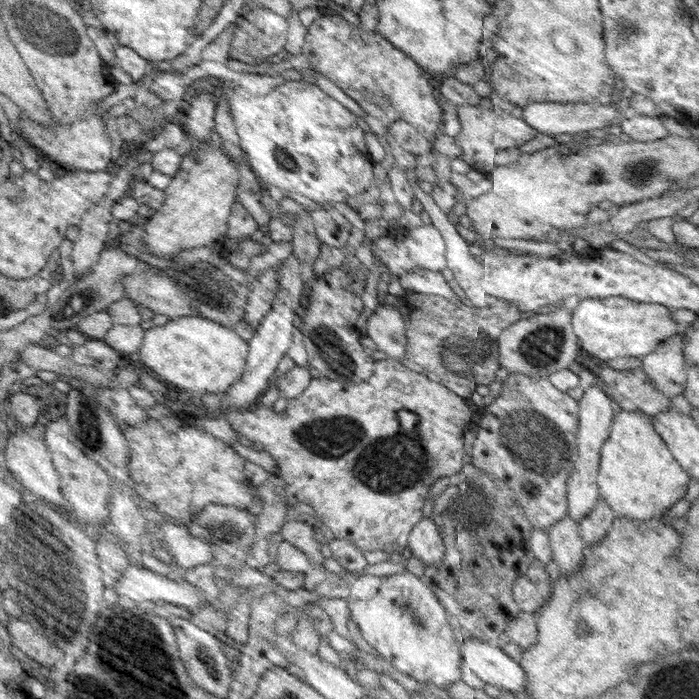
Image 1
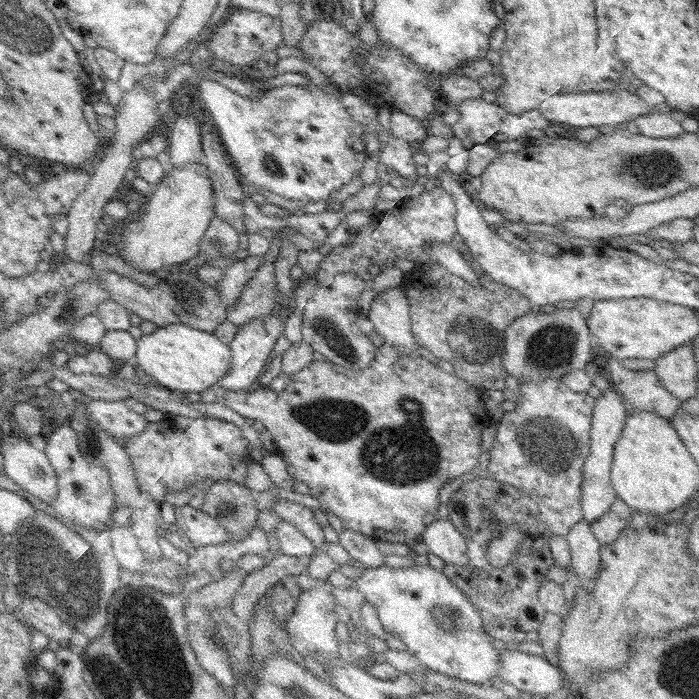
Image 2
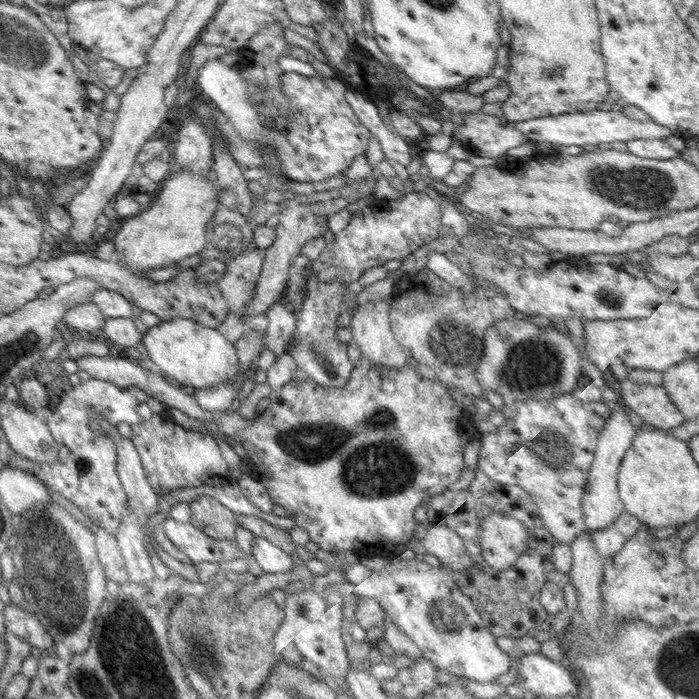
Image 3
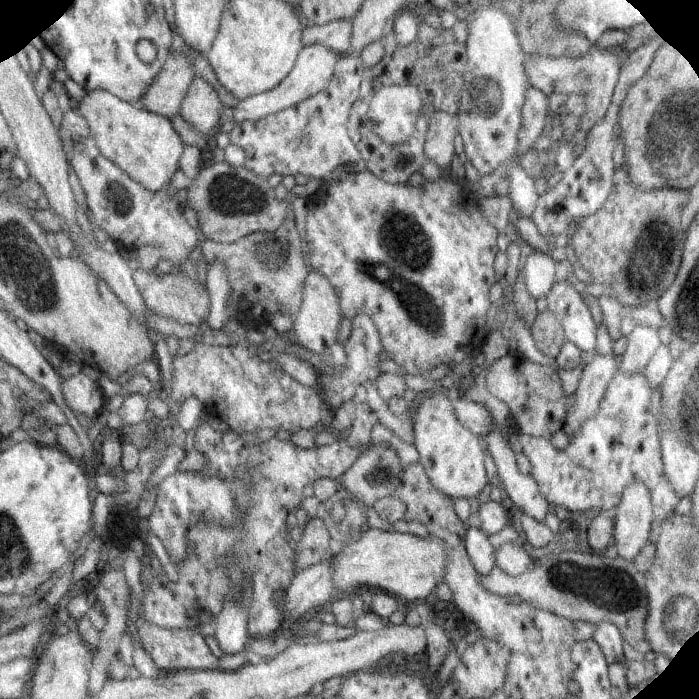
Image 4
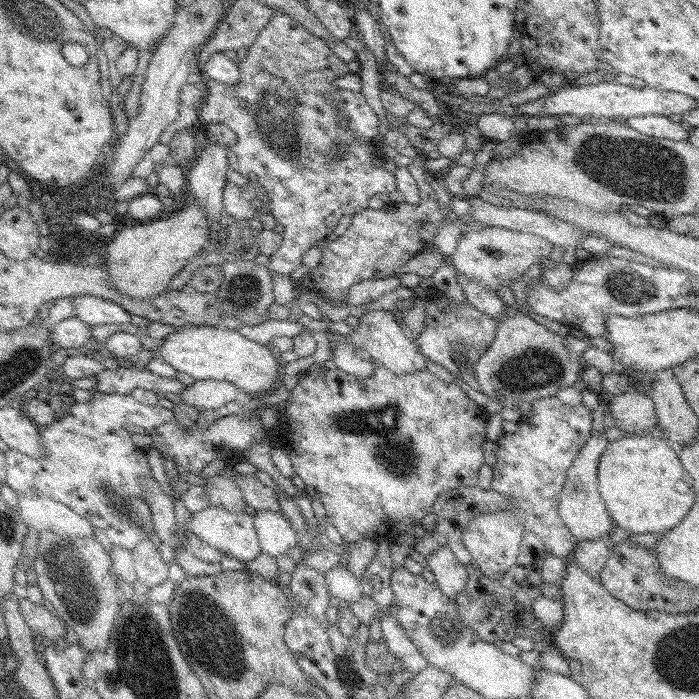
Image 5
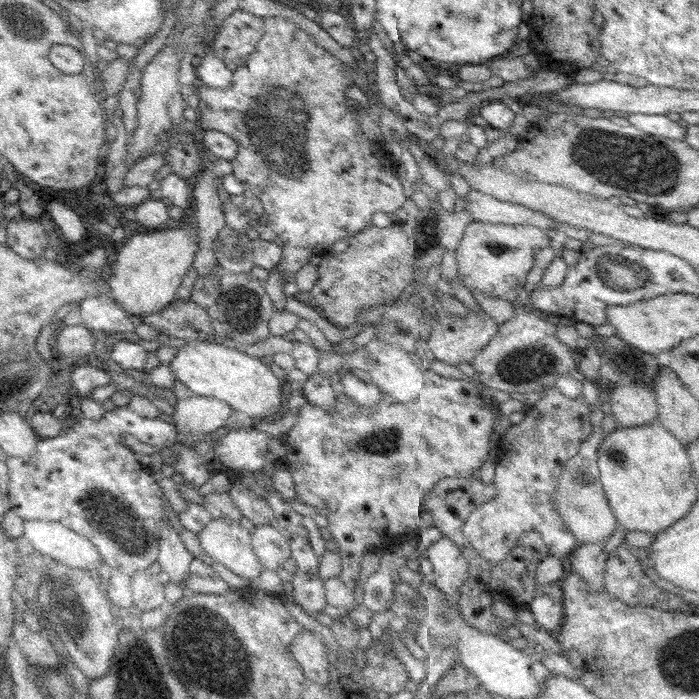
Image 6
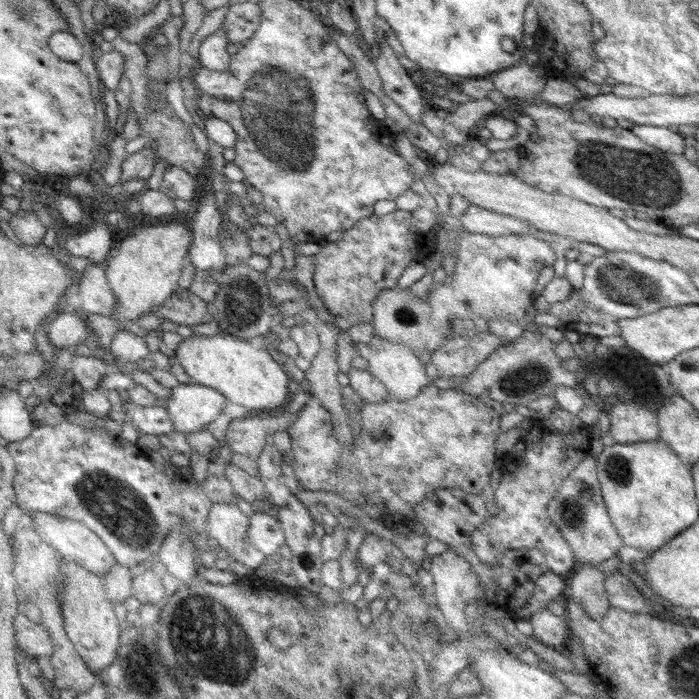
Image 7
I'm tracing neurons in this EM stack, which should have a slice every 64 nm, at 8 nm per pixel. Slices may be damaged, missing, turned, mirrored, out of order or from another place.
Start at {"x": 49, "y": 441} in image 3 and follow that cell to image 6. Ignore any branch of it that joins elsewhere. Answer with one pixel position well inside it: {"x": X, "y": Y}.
{"x": 13, "y": 436}

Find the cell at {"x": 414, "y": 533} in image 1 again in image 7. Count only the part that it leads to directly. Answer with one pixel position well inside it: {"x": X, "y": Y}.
{"x": 453, "y": 584}

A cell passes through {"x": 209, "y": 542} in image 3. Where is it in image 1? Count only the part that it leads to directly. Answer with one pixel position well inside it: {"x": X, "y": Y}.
{"x": 189, "y": 552}

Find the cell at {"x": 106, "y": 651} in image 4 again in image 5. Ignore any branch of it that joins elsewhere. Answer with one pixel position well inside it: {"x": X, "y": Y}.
{"x": 331, "y": 15}

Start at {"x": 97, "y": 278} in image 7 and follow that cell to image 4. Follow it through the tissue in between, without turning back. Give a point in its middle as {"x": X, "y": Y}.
{"x": 482, "y": 553}

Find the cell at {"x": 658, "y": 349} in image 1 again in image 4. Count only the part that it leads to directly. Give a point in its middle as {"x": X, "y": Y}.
{"x": 164, "y": 98}

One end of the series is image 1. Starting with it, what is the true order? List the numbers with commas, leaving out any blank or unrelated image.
1, 2, 3, 4, 5, 6, 7

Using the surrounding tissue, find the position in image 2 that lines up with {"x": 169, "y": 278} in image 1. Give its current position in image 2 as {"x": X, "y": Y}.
{"x": 154, "y": 285}

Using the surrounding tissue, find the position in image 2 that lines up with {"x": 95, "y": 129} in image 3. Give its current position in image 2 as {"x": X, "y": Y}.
{"x": 96, "y": 122}

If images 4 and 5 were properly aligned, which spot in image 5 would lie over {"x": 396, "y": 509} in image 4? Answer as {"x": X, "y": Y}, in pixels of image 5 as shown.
{"x": 203, "y": 280}

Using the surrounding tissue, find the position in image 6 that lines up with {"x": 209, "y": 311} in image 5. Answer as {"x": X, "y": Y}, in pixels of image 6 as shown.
{"x": 209, "y": 322}

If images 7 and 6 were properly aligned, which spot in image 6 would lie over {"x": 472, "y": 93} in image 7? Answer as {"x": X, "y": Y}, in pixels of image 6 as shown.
{"x": 471, "y": 81}

